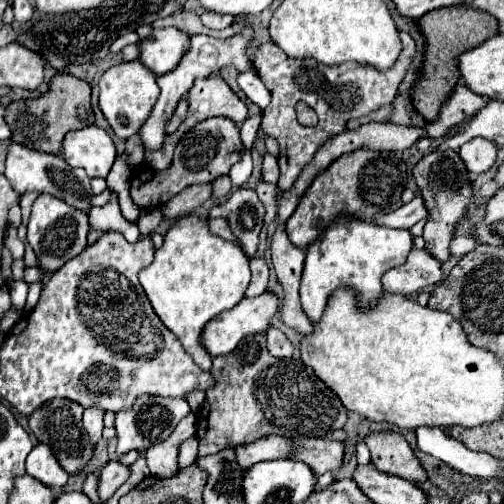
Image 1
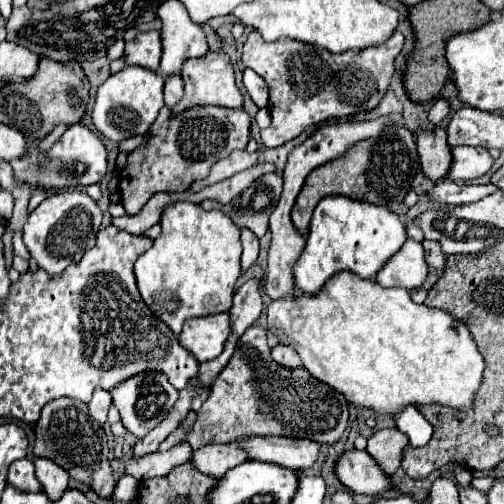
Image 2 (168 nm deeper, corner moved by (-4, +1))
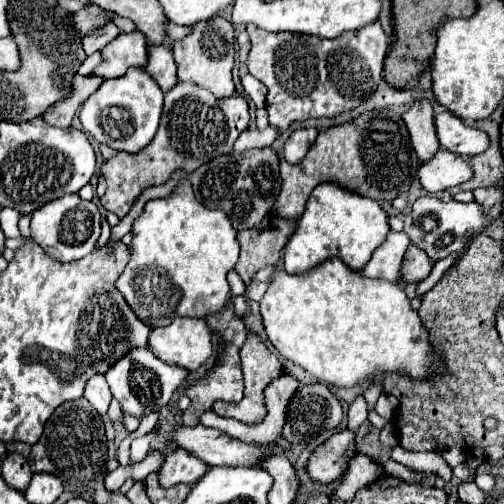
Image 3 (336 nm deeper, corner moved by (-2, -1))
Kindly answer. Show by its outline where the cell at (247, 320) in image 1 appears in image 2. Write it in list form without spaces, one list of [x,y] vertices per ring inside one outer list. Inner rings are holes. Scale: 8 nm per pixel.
[[[228,312],[188,318],[184,330],[178,334],[178,342],[192,352],[198,362],[212,360],[224,350],[224,342],[230,334],[230,316]]]

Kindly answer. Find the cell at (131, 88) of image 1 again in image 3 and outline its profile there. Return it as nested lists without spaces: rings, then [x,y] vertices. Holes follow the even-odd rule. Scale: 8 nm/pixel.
[[[128,68],[128,72],[120,78],[104,80],[102,86],[84,102],[80,110],[80,122],[84,132],[94,136],[100,144],[124,152],[138,152],[150,144],[158,132],[162,102],[164,94],[158,84],[154,84],[154,80],[146,76],[144,70]]]

